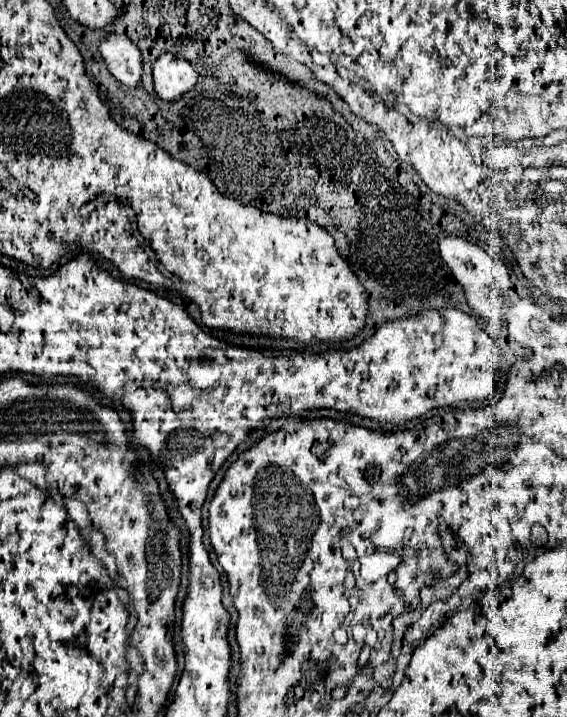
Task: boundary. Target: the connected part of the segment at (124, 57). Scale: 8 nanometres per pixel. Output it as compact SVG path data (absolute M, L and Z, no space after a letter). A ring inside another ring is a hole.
M108 34L100 42L100 54L110 70L110 74L126 84L136 86L142 74L142 54L124 34Z

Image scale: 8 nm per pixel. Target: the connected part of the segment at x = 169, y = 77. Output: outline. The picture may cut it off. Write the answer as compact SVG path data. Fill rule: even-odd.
M166 52L154 60L152 78L154 90L162 100L176 100L184 92L194 88L194 84L198 82L198 72L196 66L188 60Z

